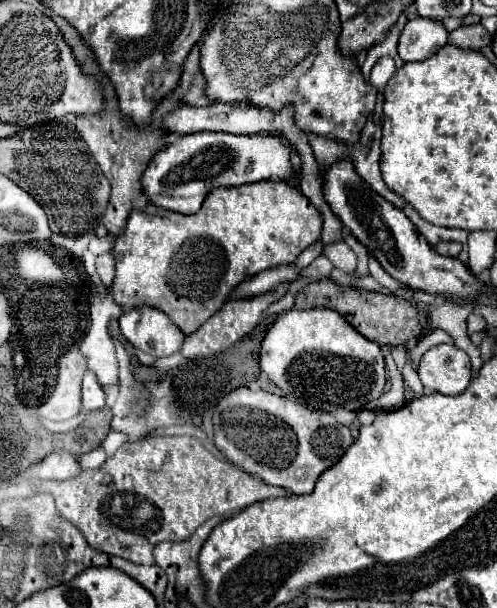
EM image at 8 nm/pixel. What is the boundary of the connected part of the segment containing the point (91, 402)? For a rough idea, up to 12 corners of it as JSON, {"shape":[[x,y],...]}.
{"shape":[[95,374],[83,376],[85,412],[105,406],[105,394]]}

